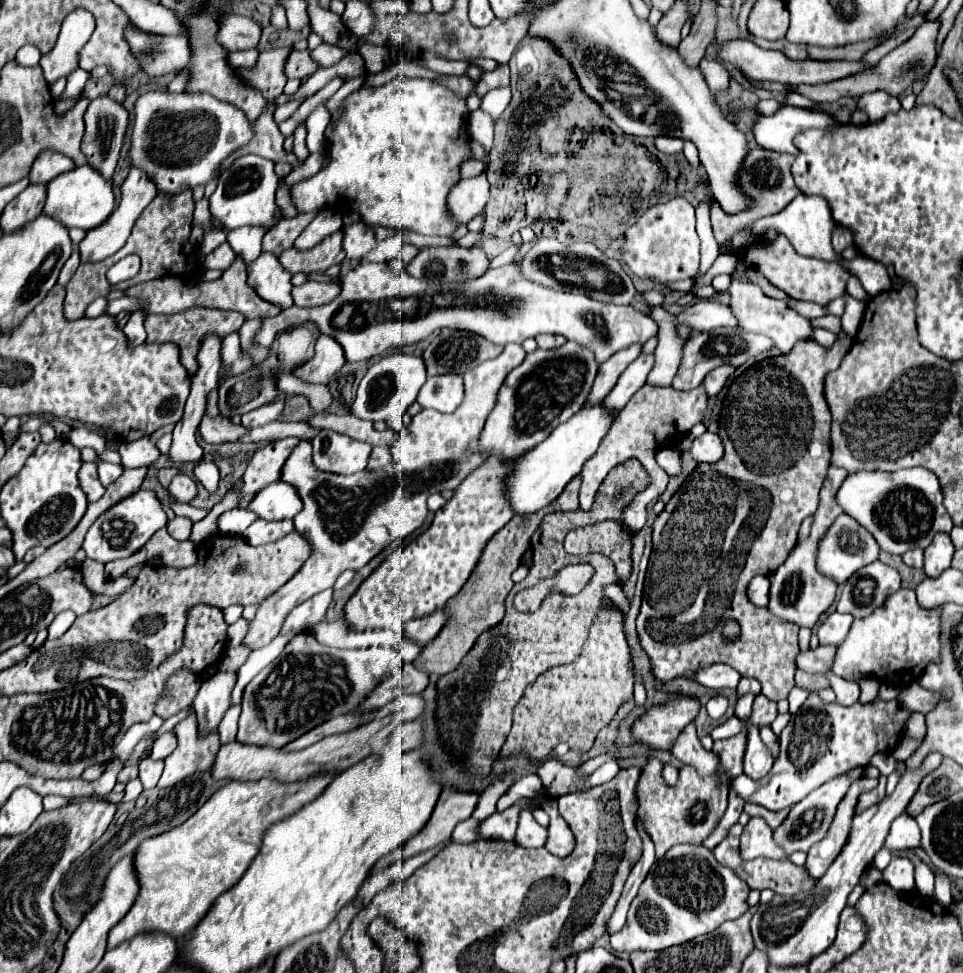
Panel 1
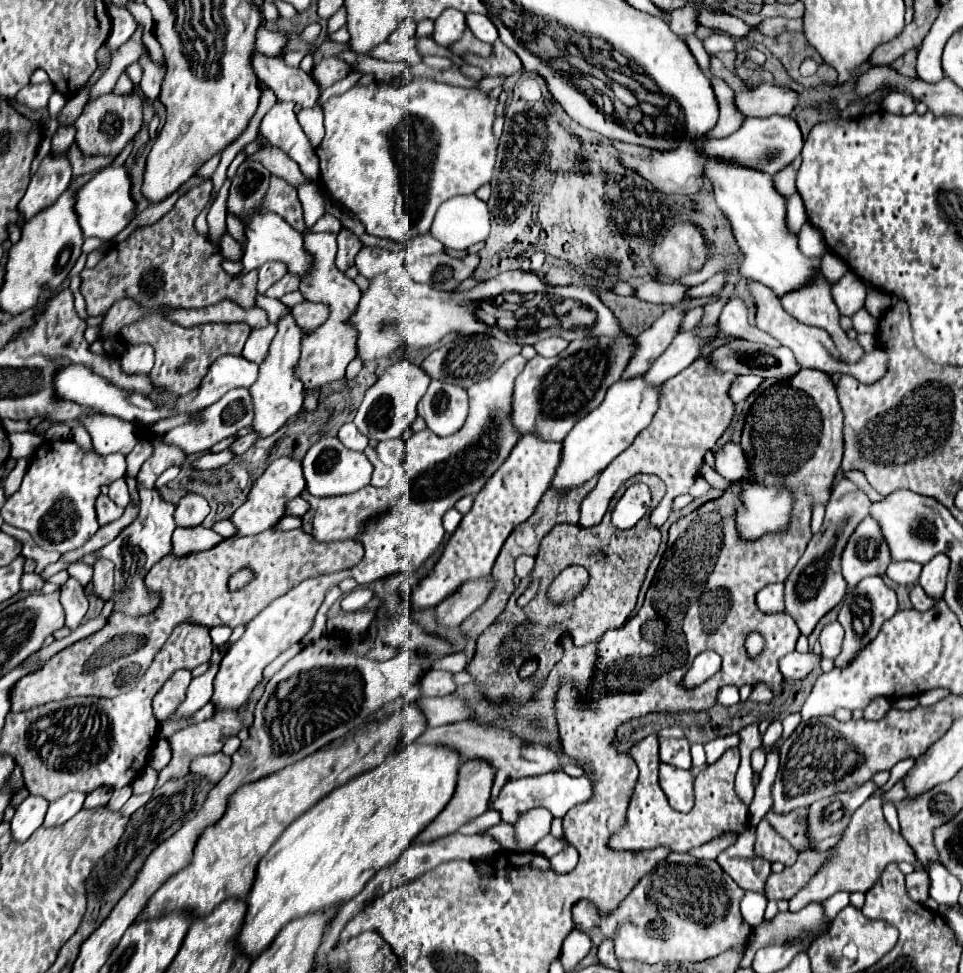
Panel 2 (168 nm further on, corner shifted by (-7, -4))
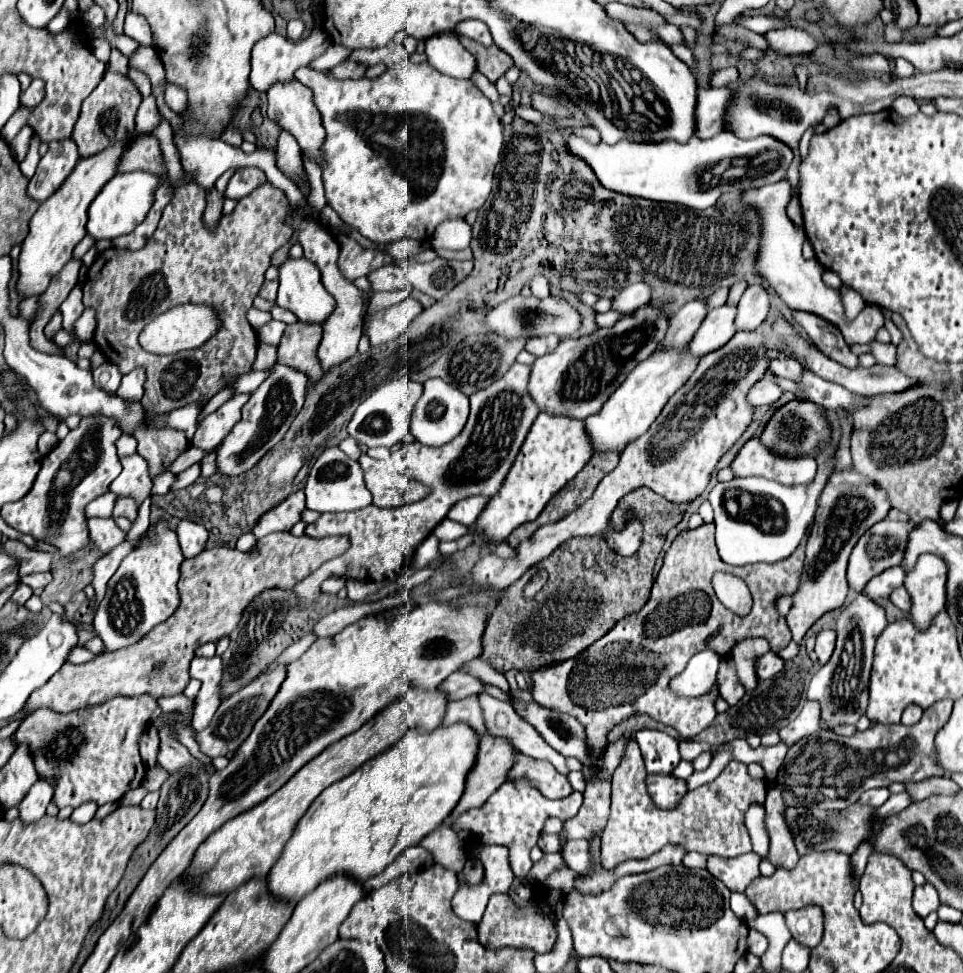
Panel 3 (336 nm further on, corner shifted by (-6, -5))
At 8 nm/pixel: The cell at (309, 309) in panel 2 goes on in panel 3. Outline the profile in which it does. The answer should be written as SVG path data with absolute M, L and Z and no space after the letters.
M291 323L279 343L277 361L289 367L295 367L307 373L309 385L320 381L324 375L319 359L317 359L317 345L321 341L323 327L319 323Z

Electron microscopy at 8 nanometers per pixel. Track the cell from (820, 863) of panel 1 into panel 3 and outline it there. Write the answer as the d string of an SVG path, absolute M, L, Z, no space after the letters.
M807 905L785 913L785 923L793 939L805 947L815 947L823 935L823 911L819 905Z

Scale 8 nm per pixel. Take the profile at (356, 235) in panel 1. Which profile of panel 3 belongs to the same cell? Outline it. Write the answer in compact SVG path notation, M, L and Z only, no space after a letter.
M389 263L369 271L367 275L373 291L391 291L403 287L403 269L397 263Z

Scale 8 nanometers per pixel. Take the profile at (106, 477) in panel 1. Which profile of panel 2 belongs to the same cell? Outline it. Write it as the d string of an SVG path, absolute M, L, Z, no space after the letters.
M120 478L120 480L116 480L114 484L110 484L110 492L108 492L108 496L110 496L110 500L112 500L116 506L126 508L126 504L130 502L130 494L128 494L126 480Z

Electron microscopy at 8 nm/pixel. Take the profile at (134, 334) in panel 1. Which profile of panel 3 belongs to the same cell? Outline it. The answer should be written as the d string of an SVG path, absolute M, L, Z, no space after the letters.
M135 367L133 371L123 375L117 393L121 393L121 397L131 399L131 401L141 399L143 397L143 383L145 383L145 369L143 367Z

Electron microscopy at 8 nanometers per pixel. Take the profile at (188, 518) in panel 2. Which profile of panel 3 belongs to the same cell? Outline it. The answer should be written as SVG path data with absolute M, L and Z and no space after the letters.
M183 519L183 521L179 521L175 533L177 533L179 545L181 545L181 551L183 551L185 557L193 557L193 555L201 553L201 549L205 549L207 529L205 529L203 523Z

